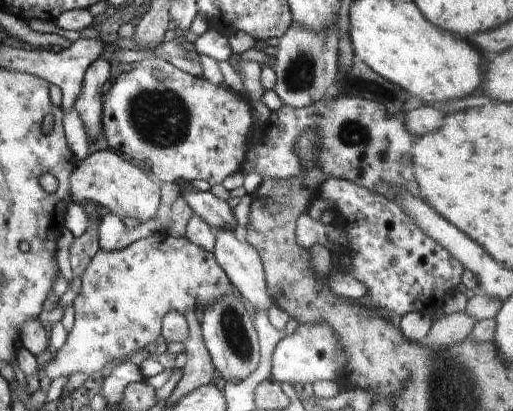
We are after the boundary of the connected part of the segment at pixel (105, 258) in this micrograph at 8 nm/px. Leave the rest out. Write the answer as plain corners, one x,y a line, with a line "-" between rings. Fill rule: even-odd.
166,232
152,234
150,238
142,238
142,240
137,240
133,242
130,246
123,248
122,250
110,251
100,249
92,260
90,260
90,264
86,267
86,270
81,274
82,286
80,286
80,292
76,296
73,302
73,308
75,311
75,319
72,330
70,333
67,333
67,340
64,343
64,346
58,350
58,354
50,359
49,362
46,362
42,369
38,368
37,376
39,376
44,384
49,383
54,380
54,378
60,378
60,376
64,376
64,378
70,378
72,374
76,374
76,372
86,372
86,374
94,374
94,372
98,372
100,368
106,366
110,360
116,360
116,358
124,358
124,356
128,356
128,354
132,354
132,352
136,352
136,350
142,350
144,347
148,346
148,344
154,344
156,339
161,335
161,322
164,318
164,315
169,310
175,310
176,312
181,312
182,314
186,314
188,310
206,310
206,306
212,306
214,302
220,302
222,298
228,298
230,294
233,294
232,284
230,279
226,276
226,273
218,262
216,262
215,256
213,252
208,252
204,248
200,248
200,246
196,246
192,244
187,237
178,238
172,237

